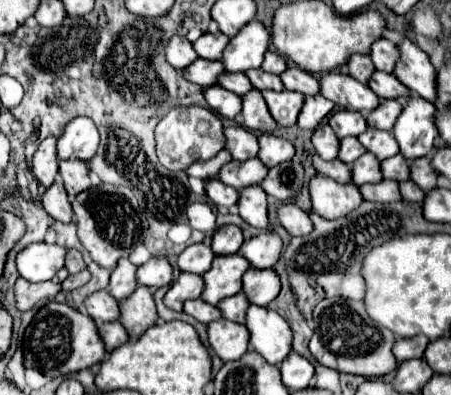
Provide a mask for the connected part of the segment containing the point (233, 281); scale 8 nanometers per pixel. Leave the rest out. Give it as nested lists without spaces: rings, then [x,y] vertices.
[[[239,253],[217,255],[211,263],[211,269],[201,275],[205,281],[201,299],[215,305],[217,301],[239,293],[241,291],[241,275],[247,269],[249,269],[249,263]]]

